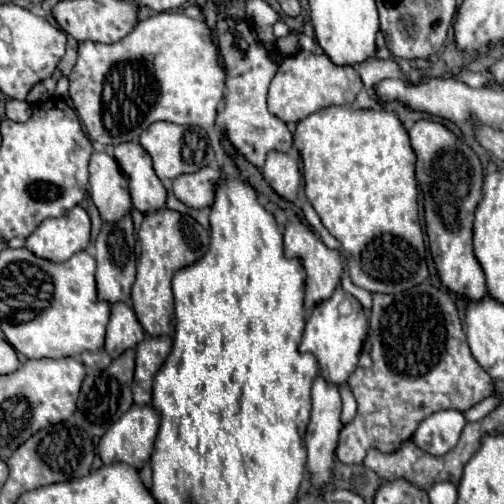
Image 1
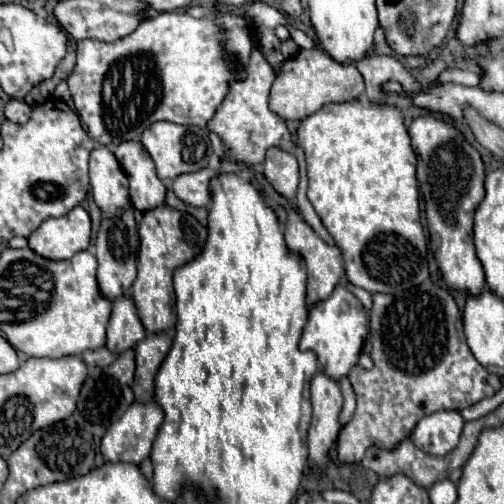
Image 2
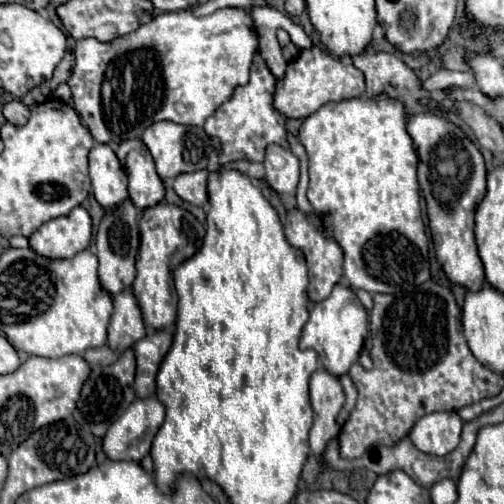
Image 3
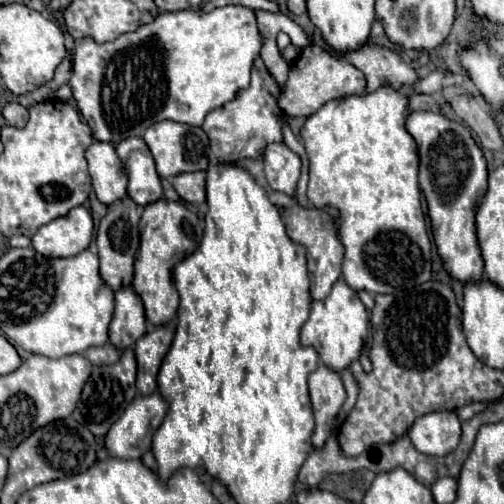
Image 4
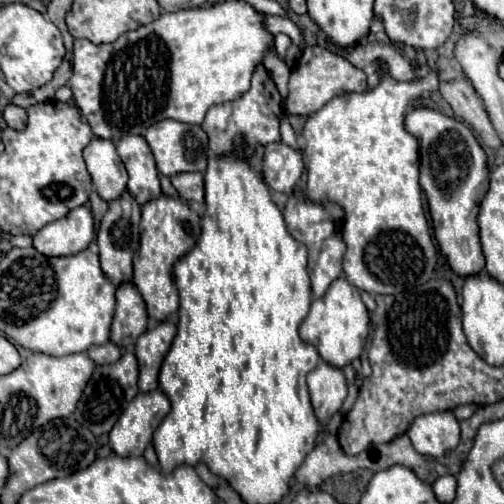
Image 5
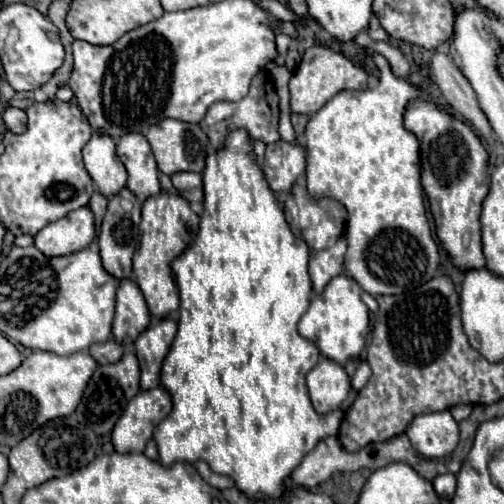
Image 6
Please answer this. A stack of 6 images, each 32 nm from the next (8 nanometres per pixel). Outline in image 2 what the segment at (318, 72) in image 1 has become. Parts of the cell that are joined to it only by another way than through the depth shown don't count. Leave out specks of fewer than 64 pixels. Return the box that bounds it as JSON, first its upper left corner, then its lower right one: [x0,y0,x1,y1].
[270,48,364,120]

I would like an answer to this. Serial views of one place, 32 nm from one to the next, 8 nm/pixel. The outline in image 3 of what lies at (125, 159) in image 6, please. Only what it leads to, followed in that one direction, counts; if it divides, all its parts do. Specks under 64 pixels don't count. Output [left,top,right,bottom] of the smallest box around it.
[116,138,164,208]

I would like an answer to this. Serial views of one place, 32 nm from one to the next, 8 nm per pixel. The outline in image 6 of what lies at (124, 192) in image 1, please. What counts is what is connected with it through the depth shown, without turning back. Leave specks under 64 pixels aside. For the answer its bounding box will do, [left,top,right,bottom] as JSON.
[82,132,126,196]

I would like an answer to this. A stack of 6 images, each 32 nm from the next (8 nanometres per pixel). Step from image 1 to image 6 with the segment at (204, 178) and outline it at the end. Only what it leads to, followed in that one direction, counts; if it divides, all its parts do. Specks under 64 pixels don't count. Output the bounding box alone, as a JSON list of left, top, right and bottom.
[172,172,202,202]

